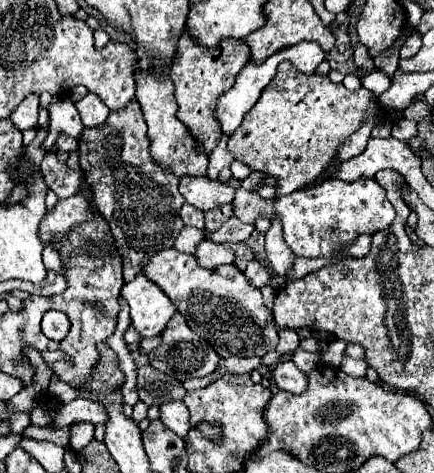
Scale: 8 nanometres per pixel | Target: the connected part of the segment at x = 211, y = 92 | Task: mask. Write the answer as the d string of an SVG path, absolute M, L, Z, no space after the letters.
M184 32L178 42L176 52L178 52L178 58L176 58L174 66L170 68L170 78L176 86L176 100L180 106L176 118L188 128L188 132L194 136L194 140L198 142L202 152L210 154L216 148L218 140L222 138L220 124L214 120L216 100L234 86L238 72L242 70L242 66L248 64L248 46L242 40L230 38L226 42L220 42L218 48L208 50L208 48L198 46Z

